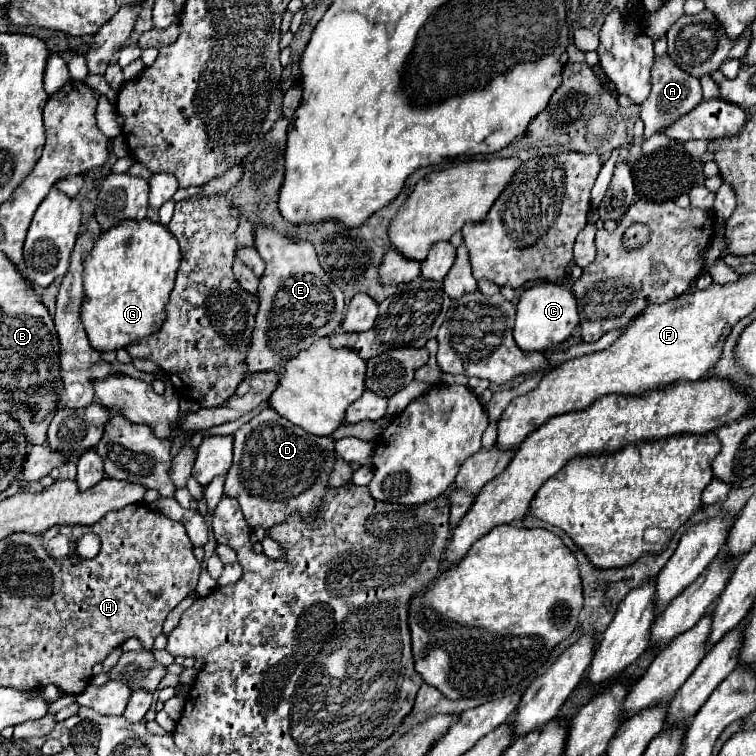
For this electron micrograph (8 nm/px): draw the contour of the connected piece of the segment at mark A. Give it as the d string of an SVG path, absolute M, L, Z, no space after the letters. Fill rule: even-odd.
M667 54L657 58L653 62L651 70L651 94L649 98L641 104L641 120L645 122L645 138L659 134L665 126L675 122L679 116L691 112L699 102L703 100L701 96L701 84L699 78L693 78L691 74L683 72Z

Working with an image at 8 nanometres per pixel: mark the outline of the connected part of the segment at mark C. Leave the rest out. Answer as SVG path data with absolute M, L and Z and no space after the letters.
M543 282L543 284L527 288L519 296L513 336L515 336L515 342L521 350L525 350L525 352L535 352L535 350L545 352L549 348L555 348L557 344L565 342L577 326L579 326L577 300L565 284Z

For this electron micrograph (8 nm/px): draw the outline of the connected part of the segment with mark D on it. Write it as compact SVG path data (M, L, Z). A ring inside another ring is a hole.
M265 408L233 434L233 444L235 444L233 446L233 466L227 474L225 496L231 496L241 504L243 514L251 528L261 526L269 530L271 526L283 522L289 514L297 510L301 512L301 516L317 512L321 498L325 496L329 488L327 480L329 480L333 462L335 462L335 450L333 450L335 440L331 436L325 438L325 436L307 434L299 426L281 418L273 408Z

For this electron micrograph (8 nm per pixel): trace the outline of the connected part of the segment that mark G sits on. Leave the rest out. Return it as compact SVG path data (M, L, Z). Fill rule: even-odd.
M143 218L141 222L121 222L117 230L99 234L97 244L85 256L85 302L81 310L81 322L87 330L89 342L99 352L117 352L131 342L141 340L159 330L165 318L165 304L175 284L175 272L179 268L181 254L175 236L159 222Z

